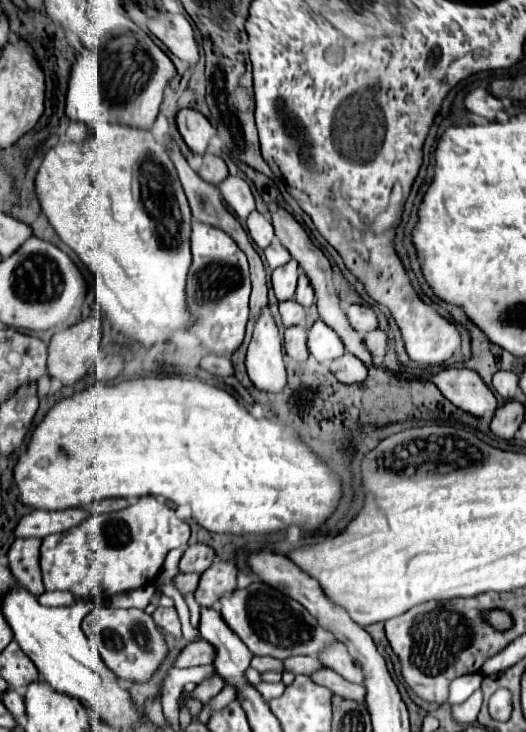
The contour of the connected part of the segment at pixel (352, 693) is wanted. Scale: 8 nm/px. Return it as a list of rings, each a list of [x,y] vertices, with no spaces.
[[[318,669],[310,675],[310,679],[318,685],[324,685],[328,687],[332,693],[338,693],[340,697],[350,697],[354,701],[362,701],[364,703],[364,689],[362,685],[354,685],[354,683],[348,683],[344,677],[340,677],[338,673],[334,673],[332,669]]]

